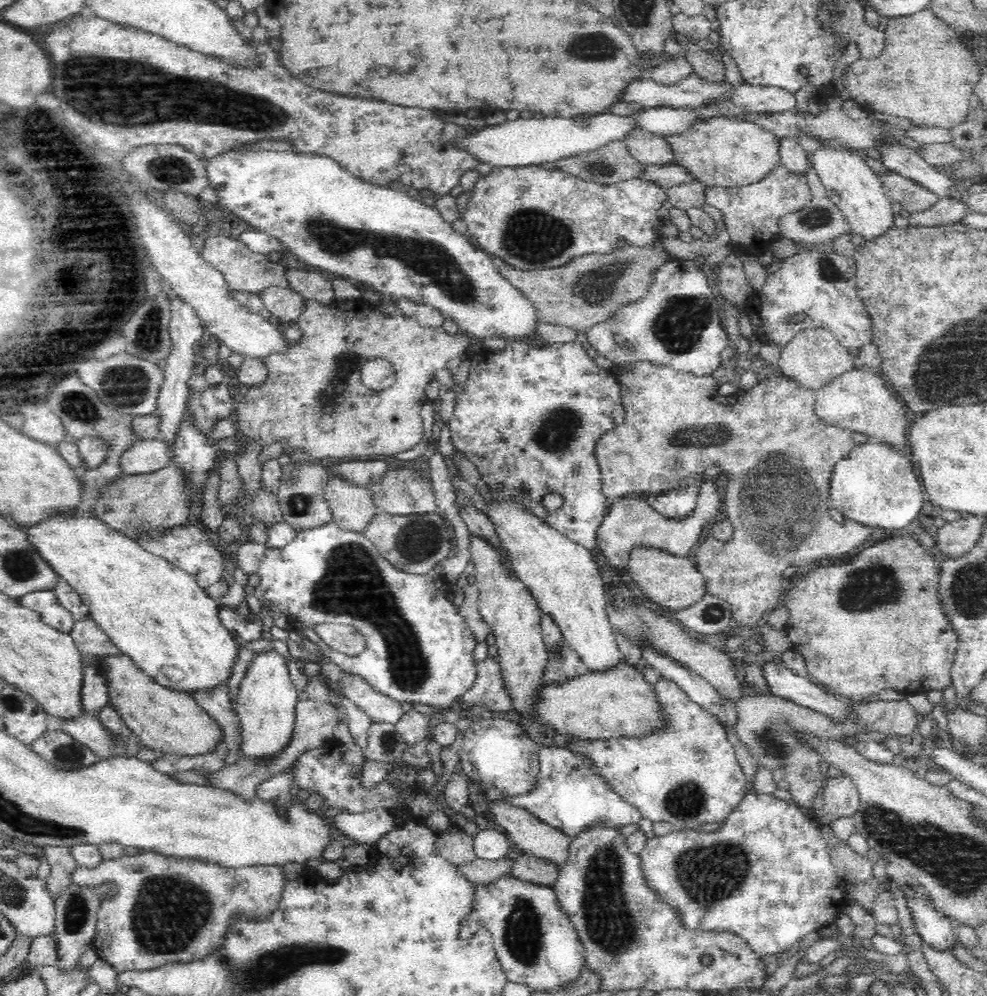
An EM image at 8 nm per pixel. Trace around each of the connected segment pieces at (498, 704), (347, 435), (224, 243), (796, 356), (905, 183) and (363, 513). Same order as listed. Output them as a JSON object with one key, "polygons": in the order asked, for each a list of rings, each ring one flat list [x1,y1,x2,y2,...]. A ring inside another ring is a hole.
{"polygons":[[[488,656,475,663,477,677,474,687,461,698,463,706,484,706,490,711,507,712,512,709,512,701,504,691,499,675,497,657]],[[363,298,356,299,334,299,331,303,322,304,318,300,305,299,303,304,302,314,297,318,296,324,302,328,302,338,298,342,288,340,285,344,283,351,274,351,269,355,263,356,261,361,264,363,264,368,268,371,268,377,263,380,262,384,256,385,245,391,239,401,236,403,235,418,234,421,238,427,238,437,242,442,242,446,246,446,248,441,251,441,254,437,260,437,262,439,262,446,270,444,271,442,286,442,286,452,284,454,289,457,295,453,296,450,301,450,303,453,310,455,311,457,322,458,344,458,344,460,366,460,366,456,393,456,398,452,404,452,405,450,412,450,416,448,422,440,424,440,424,422,422,421,421,408,426,397,426,386,432,382,435,378,435,374,438,370,446,368,446,364,453,358,456,358,463,353,469,353,469,346,474,341,470,333,466,331,458,331,457,333,449,333,444,329,443,325,422,325,418,323,418,319,410,316,406,316,401,313,384,314,380,312,377,306,370,304],[377,358,385,358,390,361,395,369,395,381,392,386,383,388,382,390,369,389,361,379,362,366,366,364,366,361,374,360]],[[211,233,209,236,205,236,205,245,201,256,210,266,222,273,222,278,226,281,230,291,259,295,269,286,288,286,285,275,288,268,288,260,286,262,283,260,279,262,270,261,262,253,250,250,248,245,240,241,236,234,216,235]],[[810,327,802,329,783,346,778,364,786,376,796,379,809,389,816,390,822,385,827,385,843,372,854,369,855,359,847,348,840,344,830,329]],[[888,171,880,180,886,187,886,194,893,202,899,202,904,211,914,214,914,212,924,212,930,209,939,199,932,192,927,190,913,180,904,178,895,172]],[[340,476,329,477,325,497,333,521,352,532,362,533,378,513,369,488,350,485]]]}

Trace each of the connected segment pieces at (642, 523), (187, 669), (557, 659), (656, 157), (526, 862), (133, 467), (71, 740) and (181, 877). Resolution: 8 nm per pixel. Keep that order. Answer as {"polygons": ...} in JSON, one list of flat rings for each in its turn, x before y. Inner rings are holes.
{"polygons":[[[705,482,698,490,697,506,686,520,670,520,660,516,644,496,628,496,617,498,606,510,601,523,595,530,596,544,606,562,616,572,629,572,631,552,636,548,654,548,678,557,692,557,696,544,699,542,701,530,706,522,718,519,722,501,714,482]],[[84,508,74,516,50,518,38,526,38,530,36,526,25,530,41,556,60,579,66,580,74,588,89,608,89,618,98,624,102,633,123,654,127,654,144,674,151,676,154,683,190,696,212,693,228,685,228,680,234,676,234,668,238,666,240,640,222,623,222,605,210,598,189,572,150,554,140,542,119,534,97,518,91,518]],[[565,641,562,642,562,652,560,654,549,654,548,666,546,666,546,682,550,686,552,684,564,685,564,682,570,682,578,676,590,672,589,668,582,664,573,650]],[[636,123,626,134,622,142,632,155,642,165,647,164,670,164,673,163,670,145,661,136,640,127]],[[524,853,523,856,513,860,512,875,522,880,542,882,546,886,552,886,559,875,558,865,548,858,536,857]],[[160,439,137,440,119,456,119,472,121,476,146,474,170,463,167,446]],[[62,728,43,732,29,747,46,764,53,764,58,770,66,772,82,770,99,761,94,752]],[[139,852,117,859,104,859,96,868,79,866,72,876,78,885,116,883,118,894,102,900,97,916,97,929,92,942,98,958,109,962,119,973,158,968,174,961,198,960,221,945,223,932,232,915,244,913,254,919,267,917,281,899,285,875,275,865,228,869,213,862,161,855,157,852]]]}

